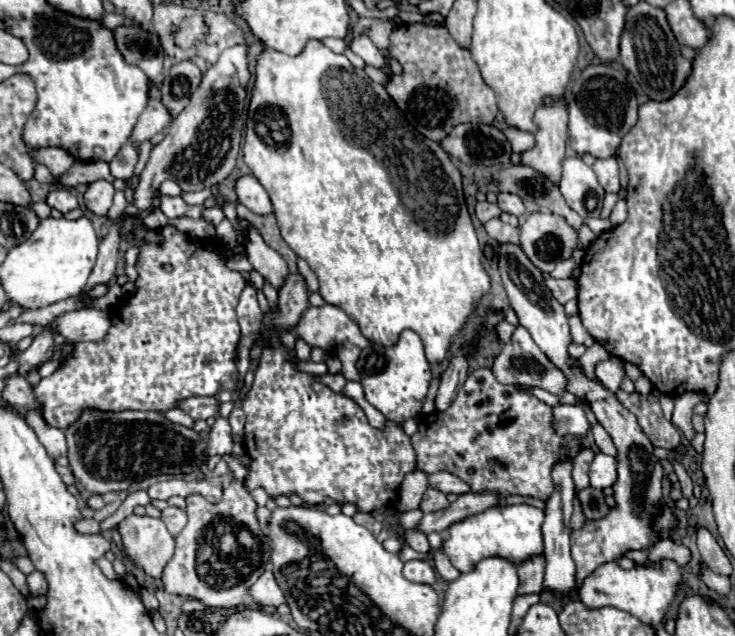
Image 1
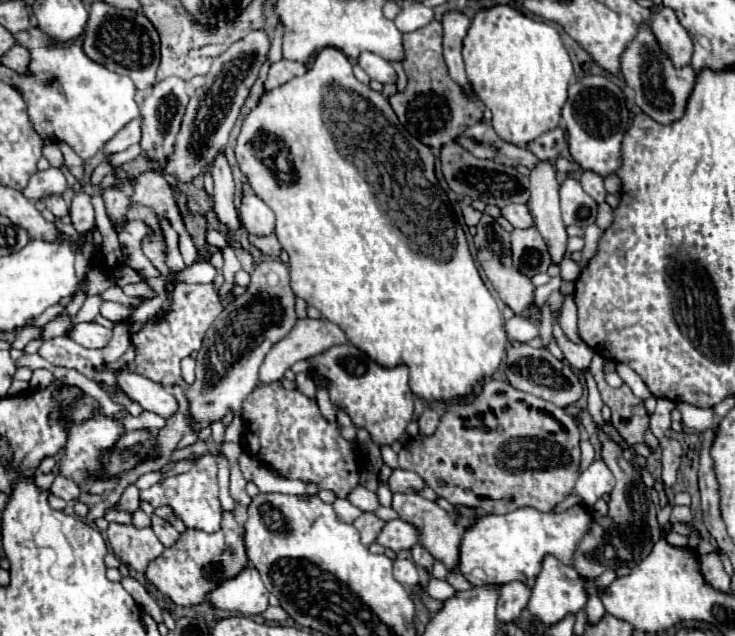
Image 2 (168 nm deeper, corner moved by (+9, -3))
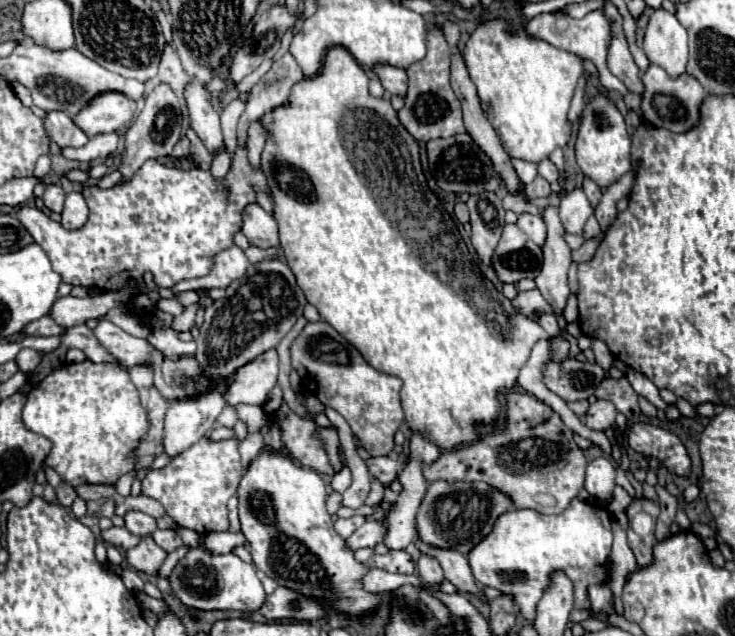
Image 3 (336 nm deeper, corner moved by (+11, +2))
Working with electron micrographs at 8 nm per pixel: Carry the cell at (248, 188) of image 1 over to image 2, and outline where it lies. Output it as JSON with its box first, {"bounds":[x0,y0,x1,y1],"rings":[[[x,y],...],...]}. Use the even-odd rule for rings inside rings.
{"bounds":[239,192,275,236],"rings":[[[253,192],[243,196],[241,206],[239,206],[239,216],[249,234],[265,236],[265,234],[273,232],[273,226],[275,226],[273,210]]]}

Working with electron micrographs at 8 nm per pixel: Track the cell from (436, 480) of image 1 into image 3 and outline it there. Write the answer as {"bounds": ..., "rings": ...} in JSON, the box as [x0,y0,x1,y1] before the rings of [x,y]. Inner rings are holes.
{"bounds":[367,457,399,483],"rings":[[[369,457],[367,461],[367,469],[369,469],[369,473],[375,477],[375,479],[379,479],[381,483],[391,483],[397,475],[399,475],[399,465],[397,465],[397,461],[393,461],[393,459],[389,459],[389,457]]]}

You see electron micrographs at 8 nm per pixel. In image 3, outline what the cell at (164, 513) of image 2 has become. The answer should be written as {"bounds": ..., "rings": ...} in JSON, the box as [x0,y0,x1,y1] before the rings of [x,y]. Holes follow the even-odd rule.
{"bounds":[169,527,265,613],"rings":[[[179,527],[177,535],[181,535],[183,543],[189,547],[187,555],[181,563],[175,565],[175,569],[169,575],[169,583],[173,593],[179,597],[179,601],[187,607],[211,611],[211,609],[223,609],[223,611],[243,611],[251,613],[257,611],[265,601],[263,585],[255,573],[255,567],[241,561],[237,555],[213,555],[205,549],[201,535],[197,533],[197,539],[193,539],[193,531]]]}

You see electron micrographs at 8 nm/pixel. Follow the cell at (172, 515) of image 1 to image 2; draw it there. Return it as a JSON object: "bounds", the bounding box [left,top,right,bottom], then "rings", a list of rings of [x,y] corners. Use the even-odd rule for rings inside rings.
{"bounds":[151,516,179,546],"rings":[[[151,516],[151,528],[153,528],[153,532],[155,532],[155,536],[165,544],[165,546],[171,546],[171,544],[175,544],[175,540],[179,538],[179,532],[169,524],[169,522],[165,522],[165,520],[161,520],[159,516]]]}

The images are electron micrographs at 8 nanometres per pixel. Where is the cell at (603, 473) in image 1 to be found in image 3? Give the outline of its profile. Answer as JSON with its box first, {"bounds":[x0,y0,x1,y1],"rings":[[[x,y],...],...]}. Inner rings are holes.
{"bounds":[585,457,615,501],"rings":[[[599,457],[589,463],[587,467],[587,479],[585,479],[585,489],[597,497],[599,501],[611,501],[613,489],[615,489],[615,467],[611,465],[609,459]]]}

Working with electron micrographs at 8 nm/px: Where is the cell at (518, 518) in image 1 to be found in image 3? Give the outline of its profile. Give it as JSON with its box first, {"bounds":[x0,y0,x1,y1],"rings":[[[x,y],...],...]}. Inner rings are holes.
{"bounds":[469,499,613,619],"rings":[[[573,499],[569,507],[559,515],[541,515],[533,509],[511,509],[501,519],[497,519],[497,527],[469,553],[469,565],[473,569],[473,575],[477,583],[485,587],[495,587],[505,595],[511,595],[515,605],[519,607],[519,613],[527,619],[535,619],[535,607],[539,599],[545,593],[545,587],[551,581],[551,573],[563,571],[573,581],[573,595],[575,595],[575,609],[591,609],[589,601],[589,585],[605,583],[607,581],[607,567],[609,567],[609,555],[613,545],[613,519],[605,507],[599,503],[583,503],[579,499]]]}

